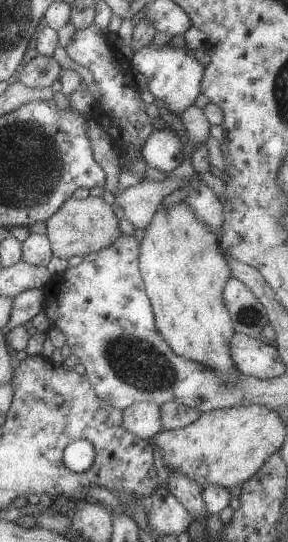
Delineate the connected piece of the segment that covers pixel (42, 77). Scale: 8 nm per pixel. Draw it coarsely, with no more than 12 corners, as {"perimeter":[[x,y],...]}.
{"perimeter":[[52,56],[30,59],[16,72],[28,88],[49,88],[60,65]]}

